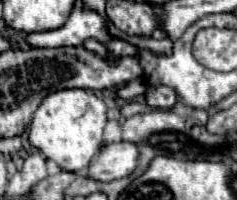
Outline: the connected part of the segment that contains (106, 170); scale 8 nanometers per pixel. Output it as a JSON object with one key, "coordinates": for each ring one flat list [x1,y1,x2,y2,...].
{"coordinates":[[115,142,101,148,95,162,87,168,87,176,93,180,109,182,129,176,137,168,139,148,133,142]]}

